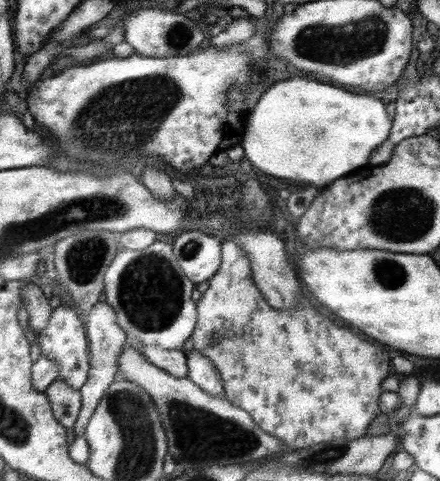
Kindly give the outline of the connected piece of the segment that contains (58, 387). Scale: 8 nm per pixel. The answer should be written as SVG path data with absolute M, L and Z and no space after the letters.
M54 381L47 386L44 394L50 401L52 412L58 423L66 429L73 428L81 411L79 391L70 389L70 386L66 386L66 383L62 381Z

